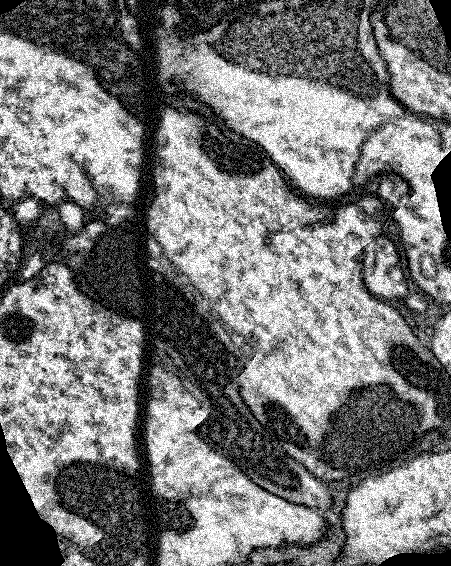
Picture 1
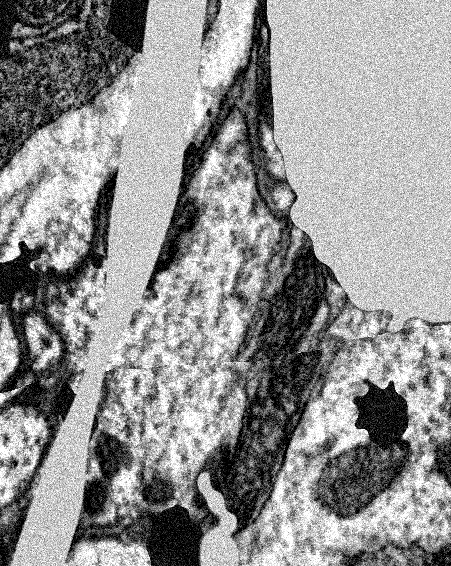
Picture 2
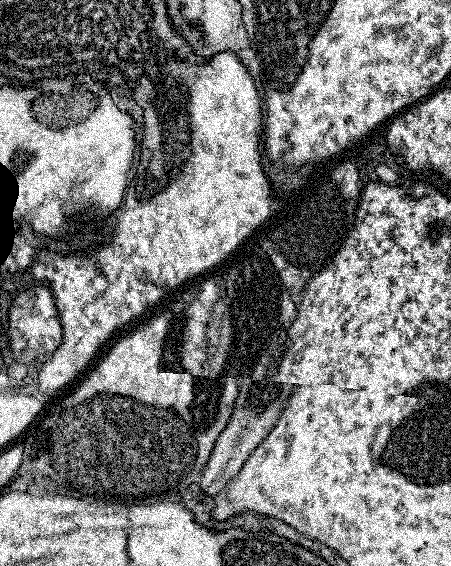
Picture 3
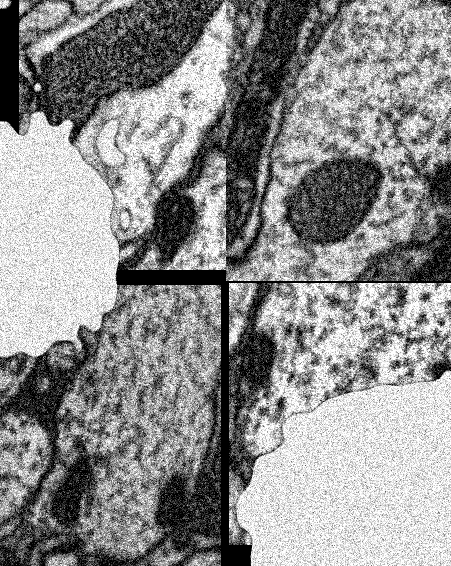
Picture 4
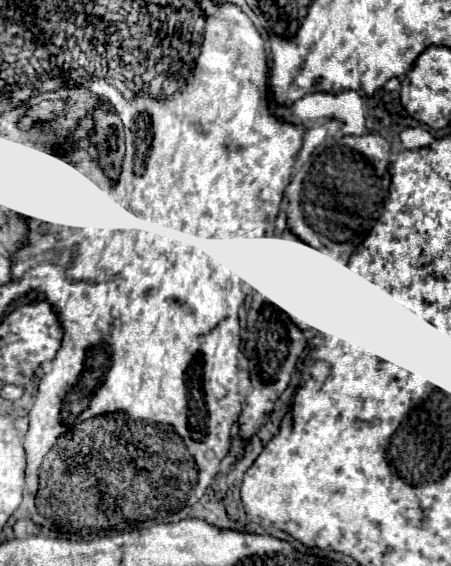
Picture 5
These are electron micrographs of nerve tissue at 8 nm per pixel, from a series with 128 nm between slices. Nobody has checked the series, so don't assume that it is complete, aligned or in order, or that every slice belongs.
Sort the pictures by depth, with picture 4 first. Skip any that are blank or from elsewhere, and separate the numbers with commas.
4, 2, 1, 3, 5

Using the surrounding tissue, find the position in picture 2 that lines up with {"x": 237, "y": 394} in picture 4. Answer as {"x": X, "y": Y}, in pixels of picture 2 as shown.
{"x": 252, "y": 140}

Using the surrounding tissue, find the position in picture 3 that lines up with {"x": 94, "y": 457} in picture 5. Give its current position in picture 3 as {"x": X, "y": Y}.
{"x": 94, "y": 417}

